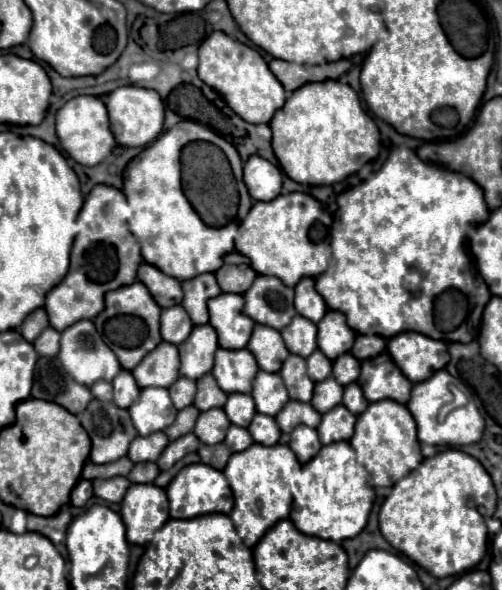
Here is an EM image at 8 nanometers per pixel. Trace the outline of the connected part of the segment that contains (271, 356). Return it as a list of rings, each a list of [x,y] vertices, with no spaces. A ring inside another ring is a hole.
[[[254,326],[252,338],[248,342],[248,350],[258,360],[258,366],[266,372],[278,372],[282,362],[288,358],[288,348],[280,336],[278,330],[272,330],[270,326]]]

